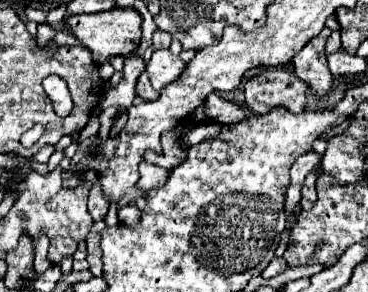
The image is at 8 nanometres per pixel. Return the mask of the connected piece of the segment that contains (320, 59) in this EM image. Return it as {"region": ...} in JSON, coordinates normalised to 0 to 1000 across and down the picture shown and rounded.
{"region":[[[880,92],[864,127],[853,127],[848,140],[837,140],[804,188],[799,188],[799,243],[821,277],[837,277],[842,305],[859,325],[880,325],[891,318],[897,291],[902,291],[902,250],[891,236],[886,195],[880,195],[880,154],[886,134],[897,127],[897,99]]]}

